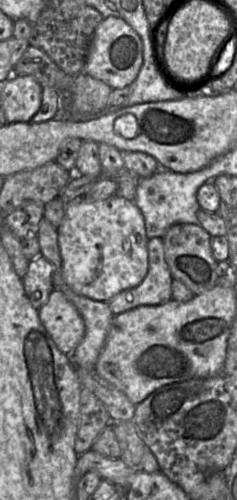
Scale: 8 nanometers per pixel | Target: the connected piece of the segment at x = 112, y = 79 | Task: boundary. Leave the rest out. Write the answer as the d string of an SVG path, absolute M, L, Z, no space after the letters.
M119 17L103 18L92 36L83 71L112 89L121 89L135 81L142 63L143 44L136 31Z

